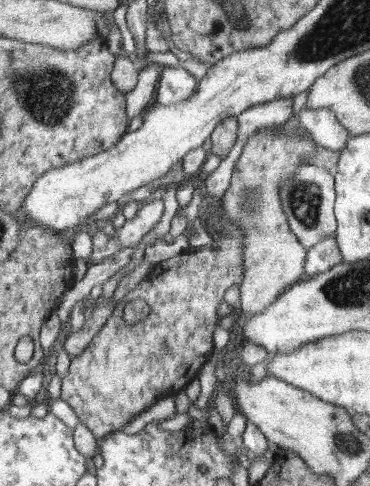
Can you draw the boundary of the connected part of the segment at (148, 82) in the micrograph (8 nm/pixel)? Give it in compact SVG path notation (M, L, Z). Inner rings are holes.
M150 63L149 68L145 68L138 74L138 84L129 94L126 94L126 114L128 118L144 115L144 108L150 108L156 102L156 91L161 77L163 65L160 63Z

